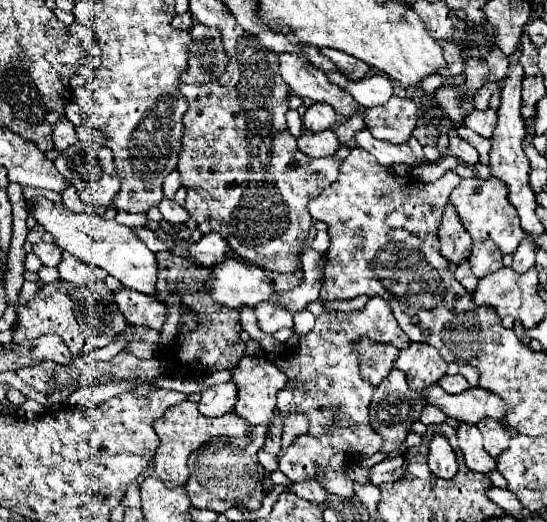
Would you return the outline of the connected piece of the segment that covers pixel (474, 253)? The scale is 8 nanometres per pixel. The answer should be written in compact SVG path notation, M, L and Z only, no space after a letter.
M476 241L470 247L468 263L472 273L480 279L502 267L502 251L498 251L490 241Z

